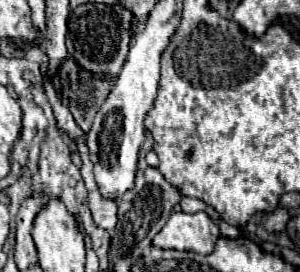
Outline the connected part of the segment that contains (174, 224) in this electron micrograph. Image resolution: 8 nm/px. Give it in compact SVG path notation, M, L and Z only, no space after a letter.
M173 212L161 232L153 238L153 244L159 248L211 254L219 238L219 226L205 212Z

